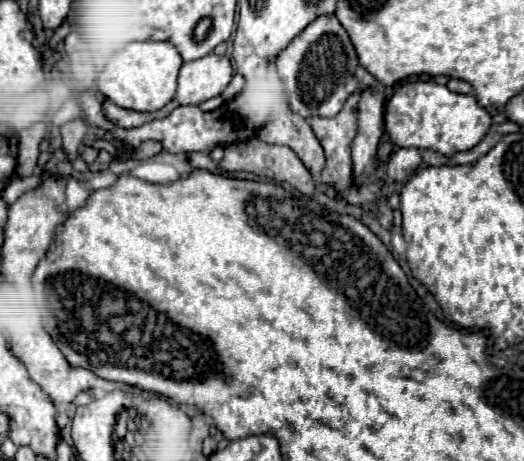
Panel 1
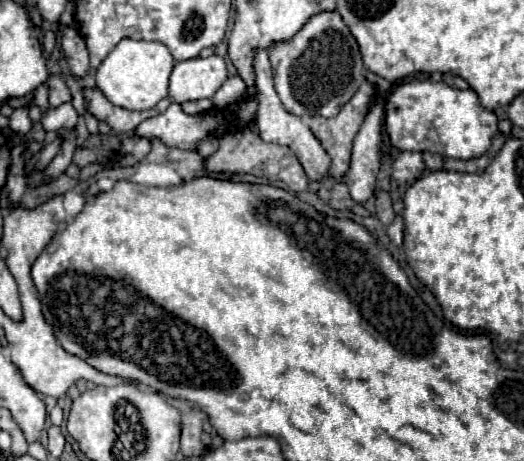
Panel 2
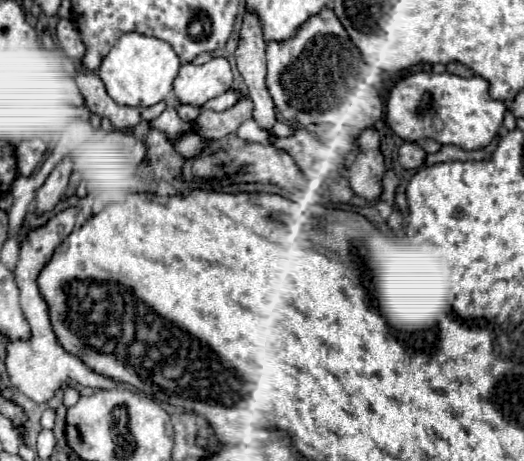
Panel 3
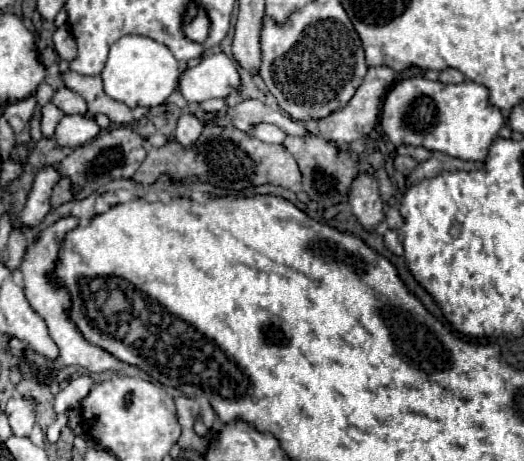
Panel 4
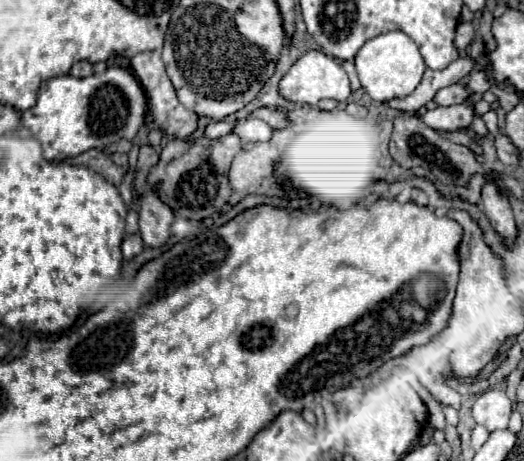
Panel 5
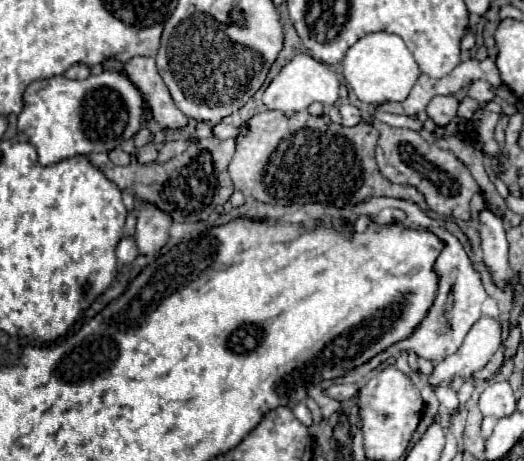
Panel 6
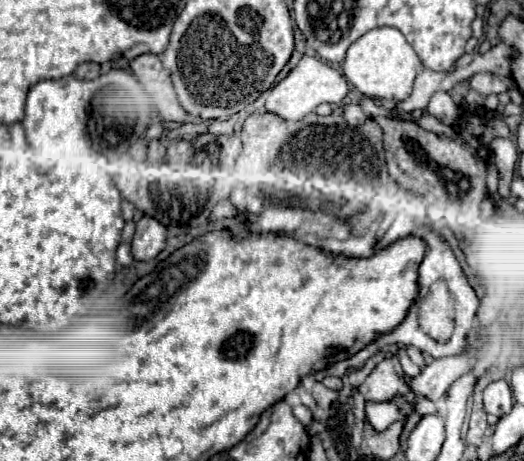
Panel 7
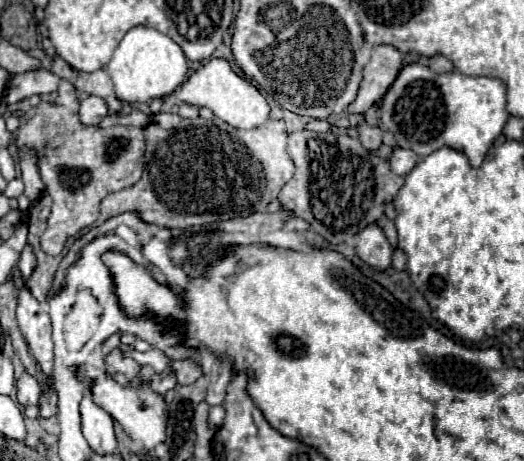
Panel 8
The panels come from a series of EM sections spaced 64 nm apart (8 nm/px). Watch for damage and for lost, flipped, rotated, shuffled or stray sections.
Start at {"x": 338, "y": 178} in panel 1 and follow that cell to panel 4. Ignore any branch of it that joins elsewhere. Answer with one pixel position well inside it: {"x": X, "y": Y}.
{"x": 354, "y": 122}

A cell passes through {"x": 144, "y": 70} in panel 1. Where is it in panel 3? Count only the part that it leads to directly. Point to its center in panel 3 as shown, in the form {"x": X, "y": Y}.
{"x": 141, "y": 70}

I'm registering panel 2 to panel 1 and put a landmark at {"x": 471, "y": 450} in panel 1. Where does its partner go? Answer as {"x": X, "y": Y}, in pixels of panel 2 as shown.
{"x": 475, "y": 455}

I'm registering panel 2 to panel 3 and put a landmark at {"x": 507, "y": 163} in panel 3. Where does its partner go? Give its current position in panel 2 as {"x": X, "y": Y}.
{"x": 503, "y": 175}

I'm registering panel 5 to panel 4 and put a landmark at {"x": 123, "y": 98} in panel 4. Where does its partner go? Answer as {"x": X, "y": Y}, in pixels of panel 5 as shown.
{"x": 406, "y": 91}

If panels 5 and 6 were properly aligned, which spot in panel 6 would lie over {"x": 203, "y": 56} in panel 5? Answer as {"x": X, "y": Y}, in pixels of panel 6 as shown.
{"x": 198, "y": 68}

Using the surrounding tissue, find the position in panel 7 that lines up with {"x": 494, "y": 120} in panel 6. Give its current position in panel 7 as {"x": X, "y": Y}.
{"x": 500, "y": 119}

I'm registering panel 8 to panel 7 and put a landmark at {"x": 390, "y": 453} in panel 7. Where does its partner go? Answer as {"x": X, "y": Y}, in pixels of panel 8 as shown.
{"x": 131, "y": 454}

